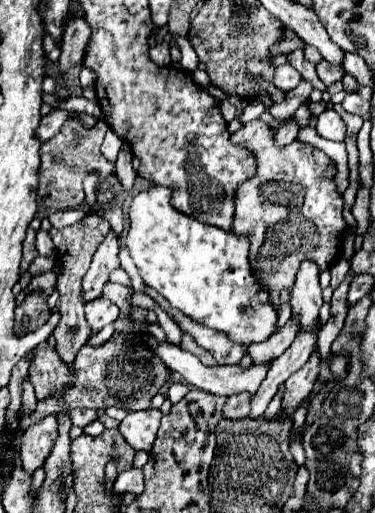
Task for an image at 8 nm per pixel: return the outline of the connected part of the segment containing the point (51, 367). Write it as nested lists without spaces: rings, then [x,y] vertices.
[[[50,342],[38,344],[30,358],[30,374],[28,380],[32,382],[36,390],[36,398],[46,398],[52,392],[62,390],[66,384],[70,384],[74,378],[68,372],[68,366],[60,358],[58,350]]]

